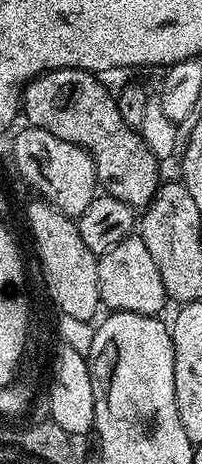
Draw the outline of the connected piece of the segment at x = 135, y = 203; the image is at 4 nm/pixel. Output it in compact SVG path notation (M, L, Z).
M54 68L51 72L44 72L30 81L22 91L21 111L30 119L27 121L33 127L46 130L56 139L77 144L89 152L94 160L97 183L107 197L129 204L134 210L144 210L152 202L160 183L160 160L154 156L139 133L126 124L122 110L118 108L117 99L98 80L101 79L95 73L85 72L79 68Z

